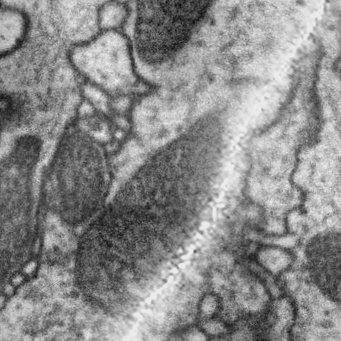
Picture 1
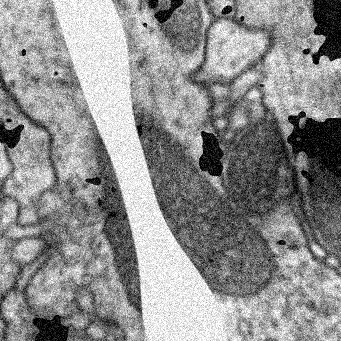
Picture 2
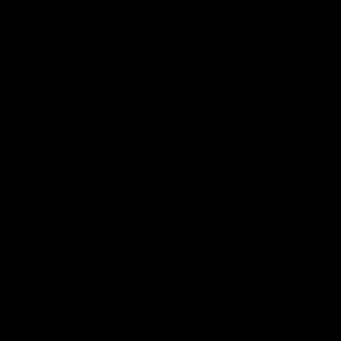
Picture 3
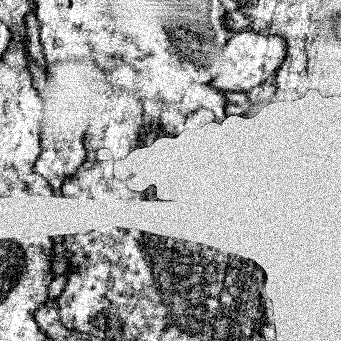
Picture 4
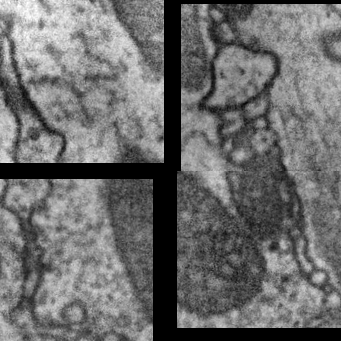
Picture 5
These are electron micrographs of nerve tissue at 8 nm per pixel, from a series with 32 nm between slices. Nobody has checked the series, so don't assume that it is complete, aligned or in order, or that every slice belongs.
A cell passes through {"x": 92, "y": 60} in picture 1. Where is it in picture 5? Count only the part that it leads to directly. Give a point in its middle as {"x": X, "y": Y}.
{"x": 241, "y": 75}

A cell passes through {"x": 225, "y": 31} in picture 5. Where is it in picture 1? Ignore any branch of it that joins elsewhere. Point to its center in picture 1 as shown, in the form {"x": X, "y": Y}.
{"x": 112, "y": 14}

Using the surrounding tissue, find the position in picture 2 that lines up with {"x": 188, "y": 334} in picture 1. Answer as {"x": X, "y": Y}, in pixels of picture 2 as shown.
{"x": 104, "y": 325}

